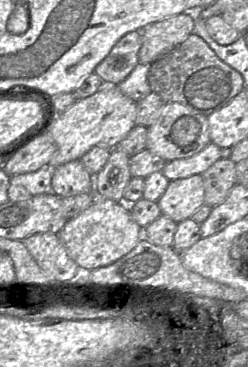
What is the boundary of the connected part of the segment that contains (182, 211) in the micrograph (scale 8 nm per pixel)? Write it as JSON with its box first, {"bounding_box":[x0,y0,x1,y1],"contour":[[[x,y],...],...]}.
{"bounding_box":[157,174,205,223],"contour":[[[195,174],[170,181],[157,203],[161,214],[178,223],[191,218],[193,213],[205,203],[204,195],[203,177],[201,174]]]}

